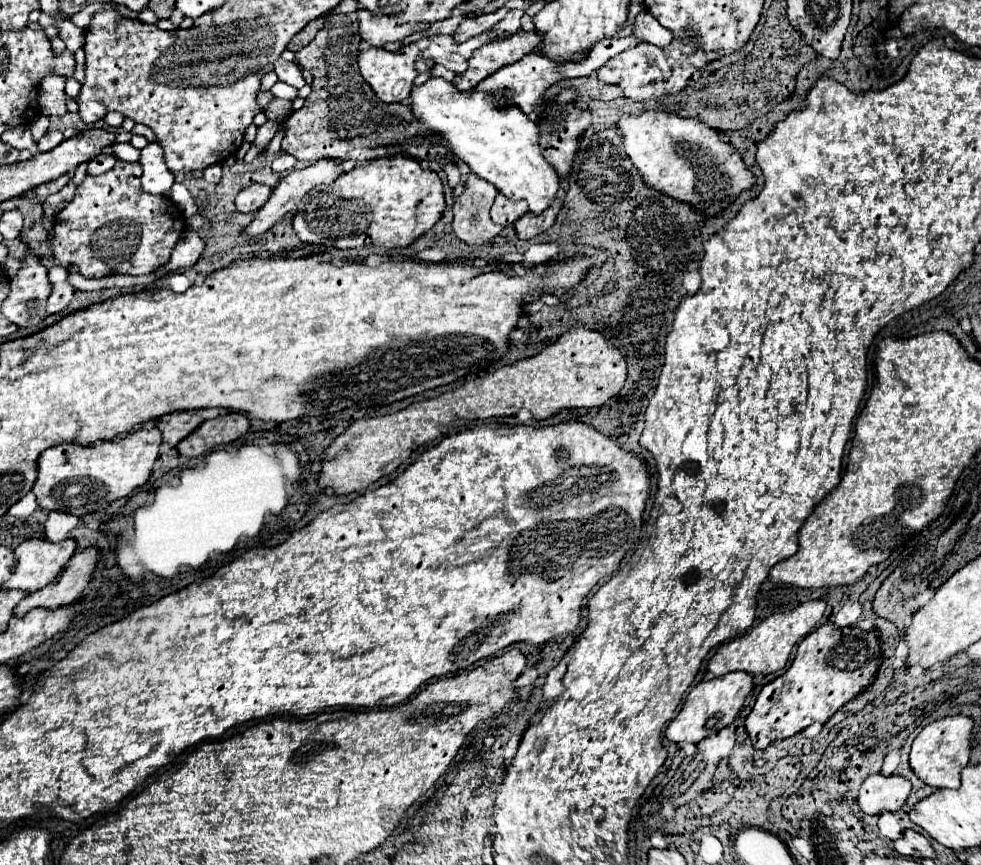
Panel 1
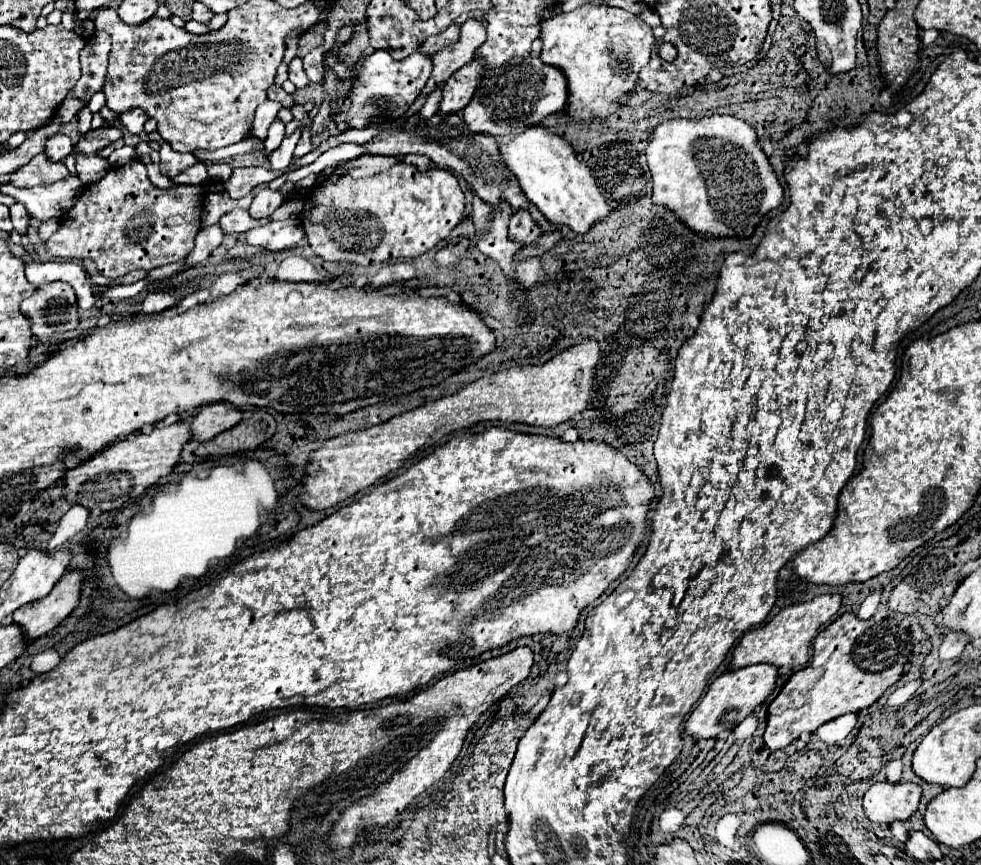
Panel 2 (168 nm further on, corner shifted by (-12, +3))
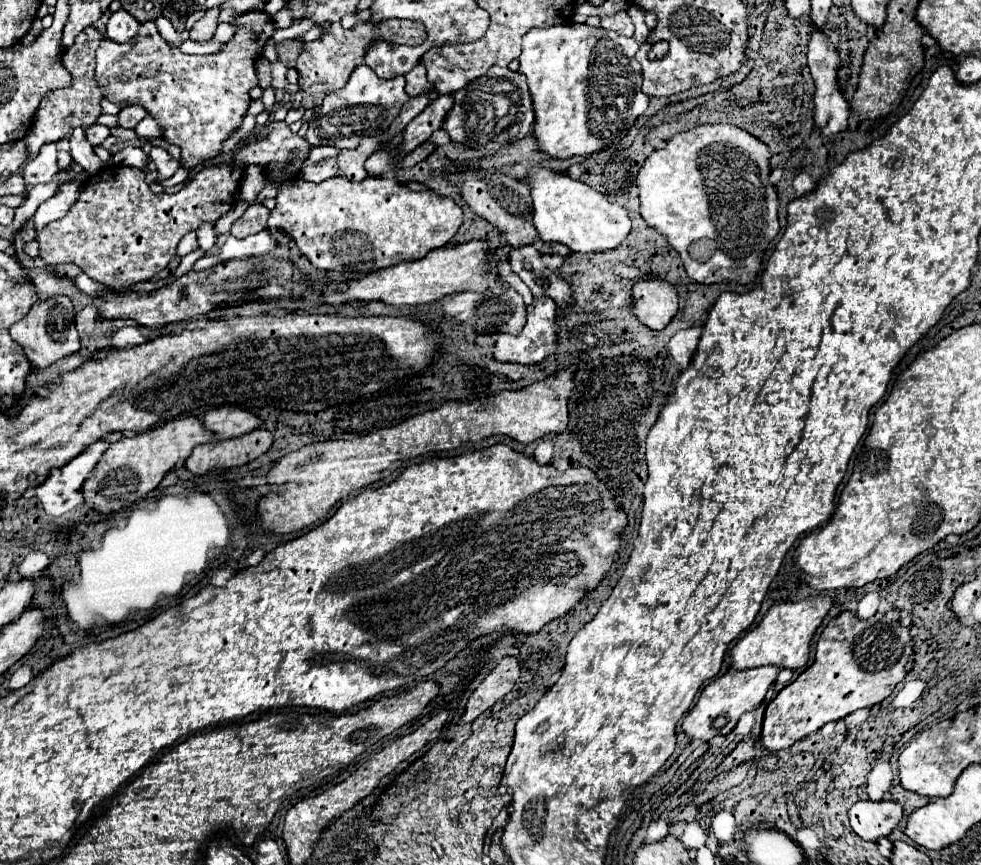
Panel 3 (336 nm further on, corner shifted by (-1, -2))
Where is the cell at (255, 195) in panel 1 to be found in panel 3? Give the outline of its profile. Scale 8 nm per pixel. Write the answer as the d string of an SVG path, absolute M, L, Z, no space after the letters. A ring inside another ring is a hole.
M251 204L245 210L245 214L233 222L231 234L235 238L247 238L251 234L257 234L267 228L267 218L269 218L269 210L263 204Z

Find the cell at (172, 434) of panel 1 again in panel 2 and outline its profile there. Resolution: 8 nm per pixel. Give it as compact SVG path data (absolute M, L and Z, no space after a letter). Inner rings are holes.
M214 403L200 409L192 421L194 441L210 441L242 421L242 411L230 403Z

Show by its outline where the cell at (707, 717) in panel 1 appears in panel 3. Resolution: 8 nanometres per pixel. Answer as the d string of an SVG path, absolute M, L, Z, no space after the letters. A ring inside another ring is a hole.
M761 666L761 668L751 668L751 670L729 670L727 674L715 678L711 684L707 684L703 688L697 704L683 718L683 724L681 724L683 732L701 742L709 742L713 736L729 734L735 728L735 724L743 712L755 710L763 702L767 690L775 682L777 674L779 674L779 668Z

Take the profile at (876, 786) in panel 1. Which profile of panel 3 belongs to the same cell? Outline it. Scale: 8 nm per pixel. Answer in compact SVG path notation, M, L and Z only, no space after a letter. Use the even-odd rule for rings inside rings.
M859 800L849 810L851 828L863 840L877 840L889 836L903 818L903 806L895 800Z

